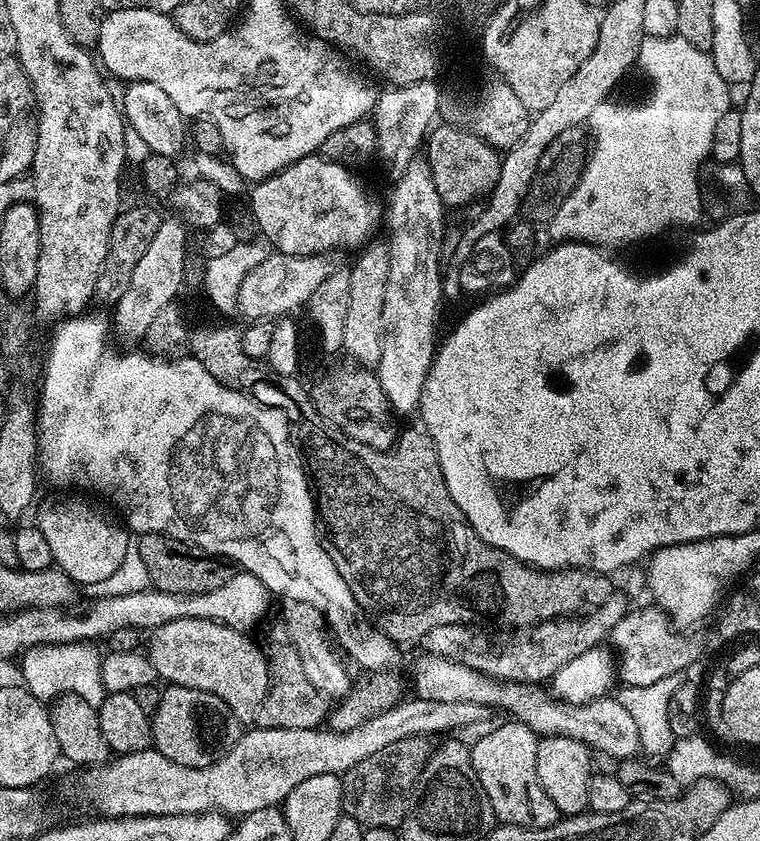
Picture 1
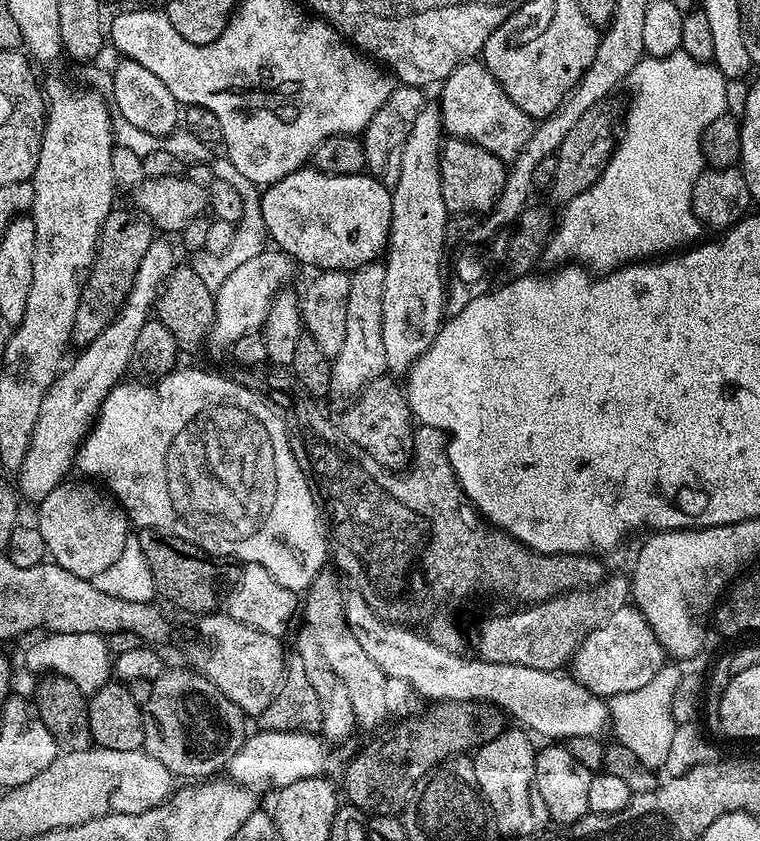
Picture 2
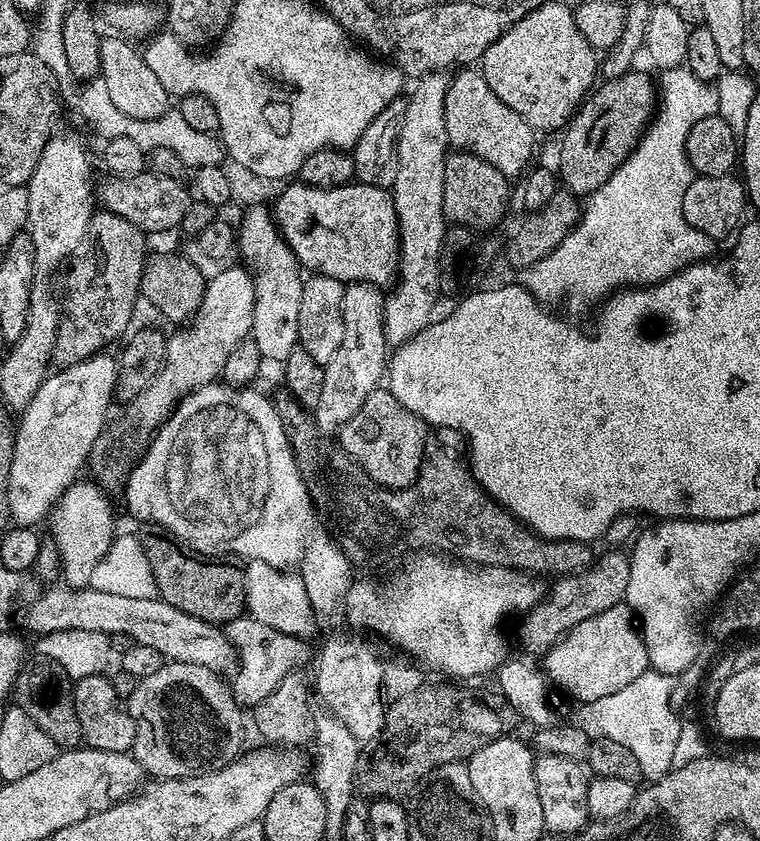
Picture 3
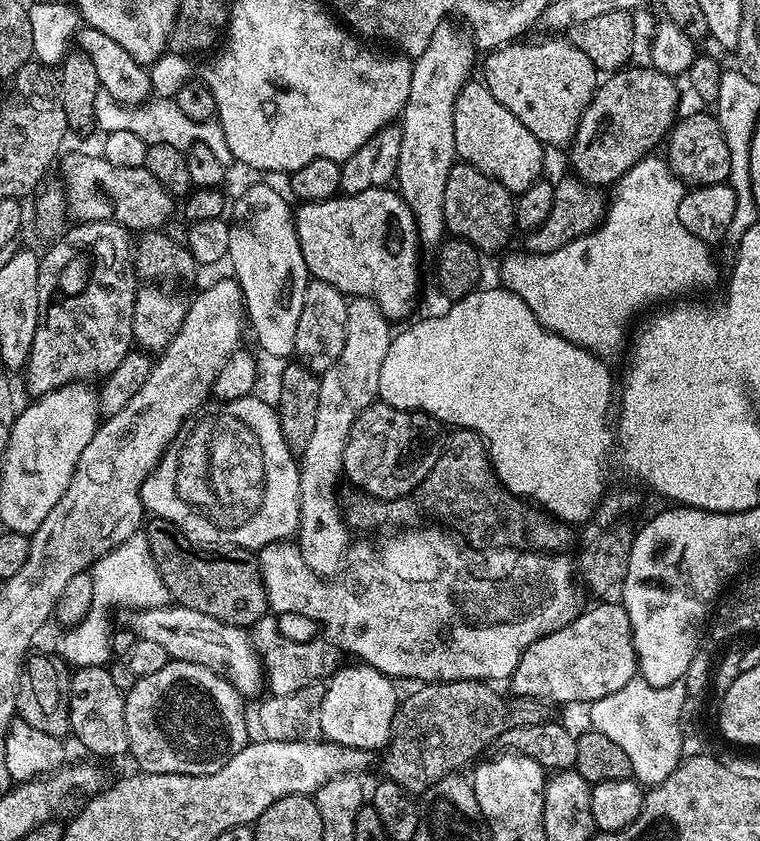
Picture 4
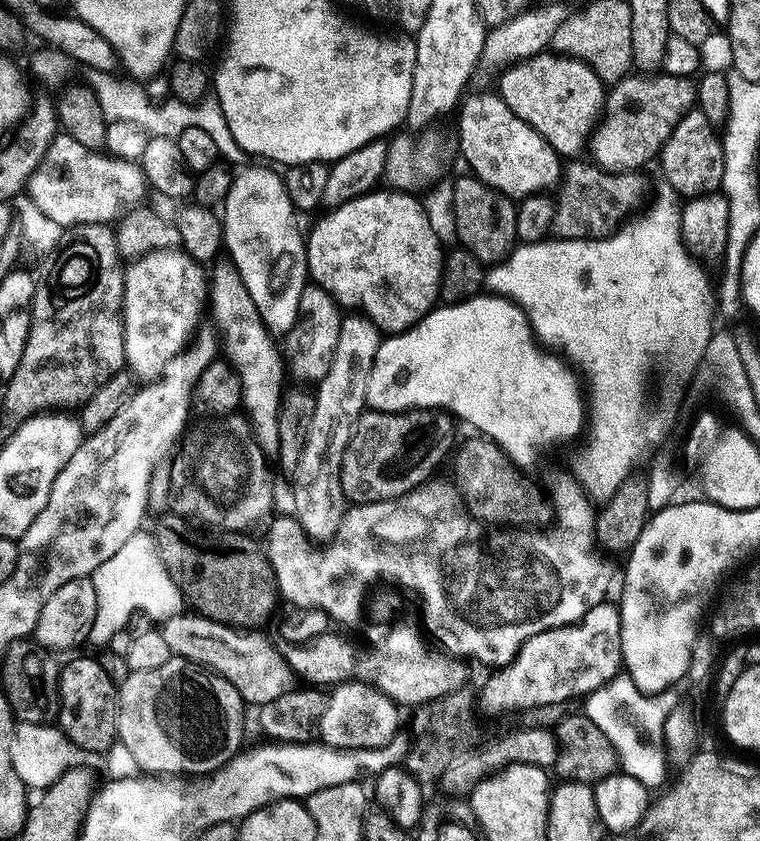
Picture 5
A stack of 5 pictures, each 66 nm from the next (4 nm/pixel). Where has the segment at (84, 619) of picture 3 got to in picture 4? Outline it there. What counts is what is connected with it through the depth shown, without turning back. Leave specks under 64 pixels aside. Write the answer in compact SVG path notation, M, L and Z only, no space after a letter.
M169 602L162 608L138 608L129 611L127 616L126 626L136 635L136 639L159 642L169 658L194 662L220 673L245 698L261 695L260 684L262 688L265 670L245 629L223 624L218 622L218 618L210 618L210 614L202 614L202 610L190 610L175 602Z

